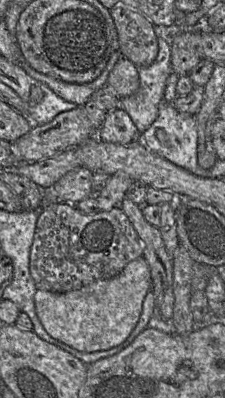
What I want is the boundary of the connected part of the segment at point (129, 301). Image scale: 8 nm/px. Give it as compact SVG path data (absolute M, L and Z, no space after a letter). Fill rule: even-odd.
M143 256L129 262L117 275L68 292L37 289L36 314L54 339L81 352L108 350L123 343L136 326L146 294L152 289L149 265Z

